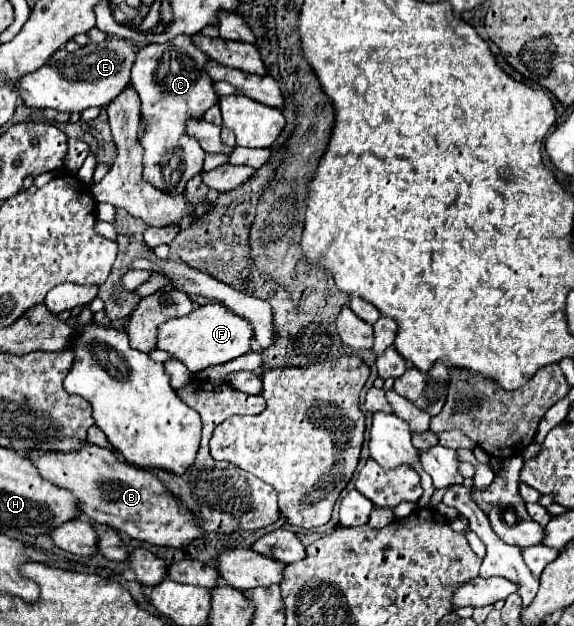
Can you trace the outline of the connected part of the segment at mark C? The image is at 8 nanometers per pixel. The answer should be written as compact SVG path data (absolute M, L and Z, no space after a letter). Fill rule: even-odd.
M178 36L168 44L150 44L138 50L136 64L132 66L132 86L142 100L140 144L154 142L154 160L144 160L144 178L168 194L182 192L186 182L202 172L204 150L196 138L186 134L186 122L190 118L200 120L220 100L206 72L208 62L210 58L194 46L190 36Z

